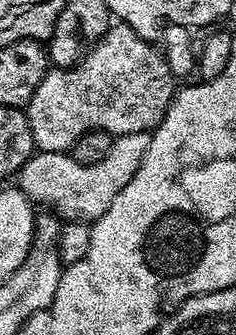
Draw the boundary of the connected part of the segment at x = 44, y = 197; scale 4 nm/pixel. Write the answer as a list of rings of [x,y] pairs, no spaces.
[[[150,132],[116,136],[109,147],[109,155],[105,155],[105,159],[101,159],[99,163],[88,165],[77,163],[70,152],[36,152],[19,170],[18,188],[30,202],[58,215],[64,222],[93,223],[98,217],[105,215],[105,211],[109,211],[109,203],[117,199],[121,187],[125,187],[125,183],[129,183],[129,179],[137,175],[137,167],[141,167],[141,159],[149,147],[150,138]]]

